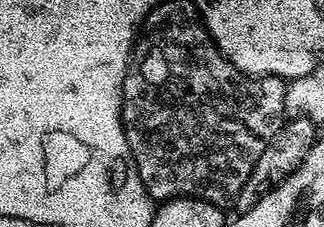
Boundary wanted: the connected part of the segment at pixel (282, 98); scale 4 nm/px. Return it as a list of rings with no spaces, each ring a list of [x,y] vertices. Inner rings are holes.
[[[227,57],[222,59],[220,66],[216,66],[216,58],[212,58],[212,70],[204,70],[204,66],[200,66],[200,70],[192,70],[192,78],[172,78],[172,74],[176,74],[176,70],[172,70],[172,66],[144,66],[144,70],[140,70],[140,78],[131,78],[129,74],[124,78],[124,100],[122,103],[124,131],[128,137],[128,147],[132,150],[136,167],[142,176],[142,184],[147,188],[148,195],[153,200],[203,198],[206,202],[217,204],[235,203],[254,168],[254,164],[258,160],[258,156],[262,156],[264,149],[272,143],[272,137],[280,131],[280,127],[286,121],[289,83],[285,79],[275,76],[252,76],[247,78],[232,65]]]

